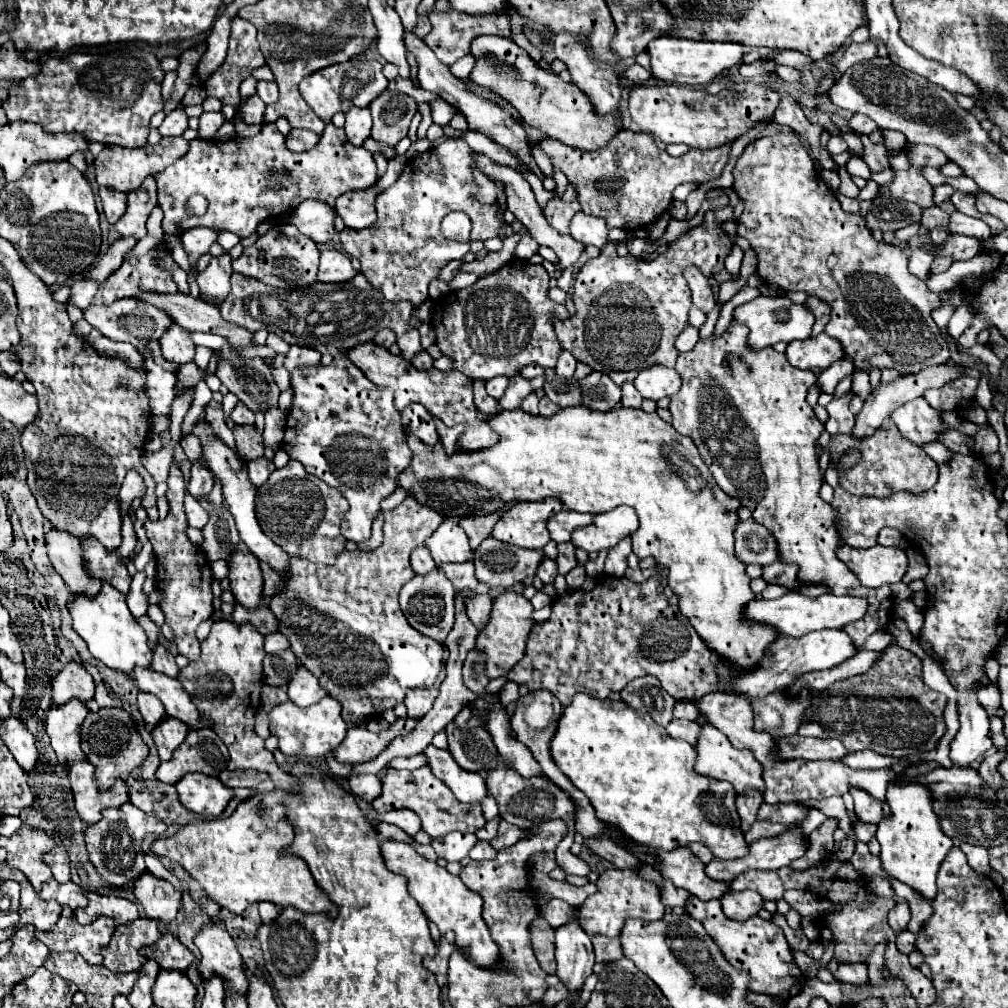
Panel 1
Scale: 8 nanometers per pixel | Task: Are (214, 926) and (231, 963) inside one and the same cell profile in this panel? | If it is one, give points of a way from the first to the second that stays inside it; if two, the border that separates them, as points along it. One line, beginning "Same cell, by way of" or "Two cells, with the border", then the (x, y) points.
Same cell, by way of (219, 951)

